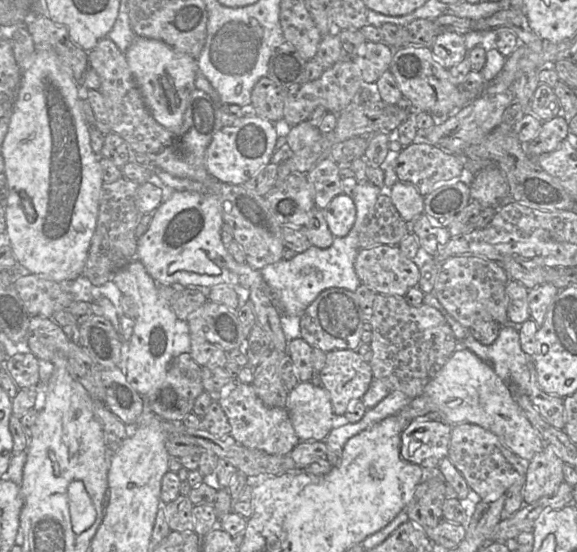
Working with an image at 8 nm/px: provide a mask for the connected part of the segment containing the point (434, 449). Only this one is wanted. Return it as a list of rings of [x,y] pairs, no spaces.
[[[413,420],[401,433],[401,456],[408,462],[419,465],[426,473],[436,473],[439,463],[449,453],[453,427],[444,421]]]

